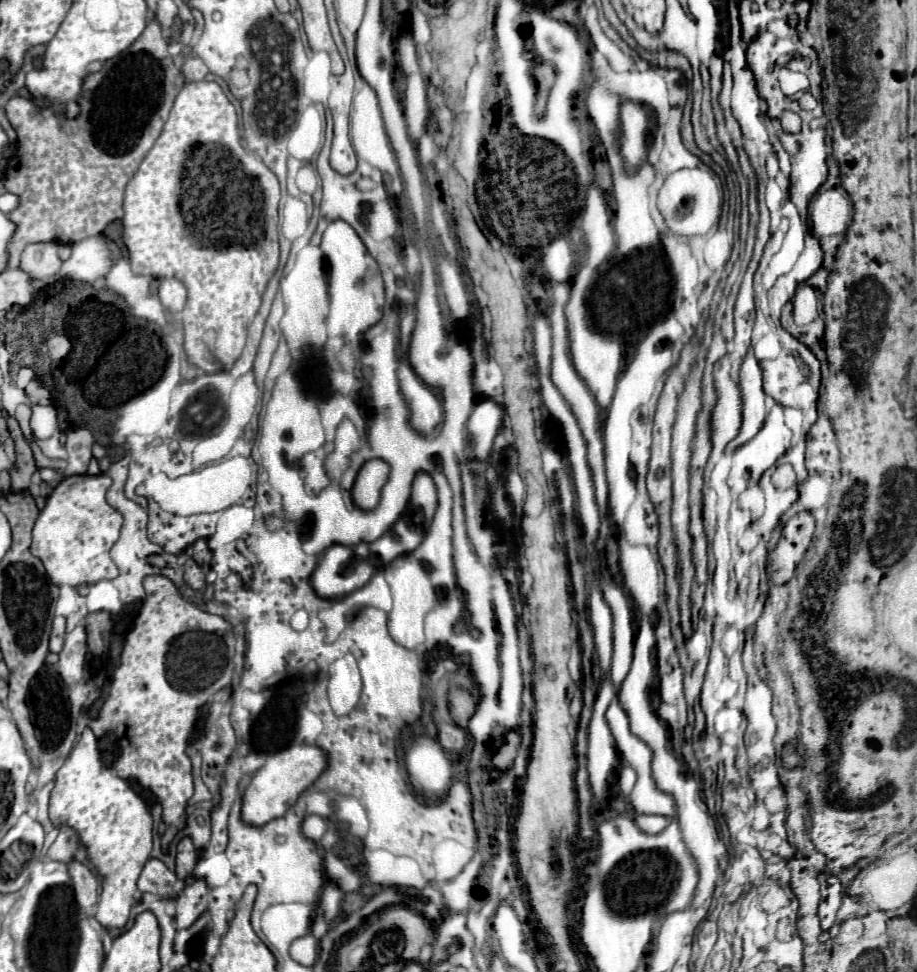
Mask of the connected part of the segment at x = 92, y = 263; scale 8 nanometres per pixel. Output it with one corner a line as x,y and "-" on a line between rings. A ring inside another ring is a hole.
105,235
87,237
71,245
73,255
63,263
61,275
65,279
77,279
93,283
111,271
111,249

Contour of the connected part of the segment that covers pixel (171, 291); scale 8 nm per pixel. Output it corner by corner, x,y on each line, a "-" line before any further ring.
163,279
159,285
159,299
167,311
179,313
187,301
187,289
177,279

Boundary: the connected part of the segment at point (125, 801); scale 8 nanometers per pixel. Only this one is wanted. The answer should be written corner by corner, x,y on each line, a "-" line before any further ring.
85,727
77,745
69,753
69,757
63,761
61,769
55,775
55,785
49,797
49,817
55,827
69,827
75,831
79,845
87,853
87,861
97,869
101,875
101,895
99,895
99,905
95,919
107,927
123,927
129,919
131,905
135,903
137,895
137,879
141,875
143,865
151,857
151,847
153,847
153,817
147,801
139,797
125,779
117,775
115,769
107,767
101,761
99,755
99,741
97,735
91,731
91,727

